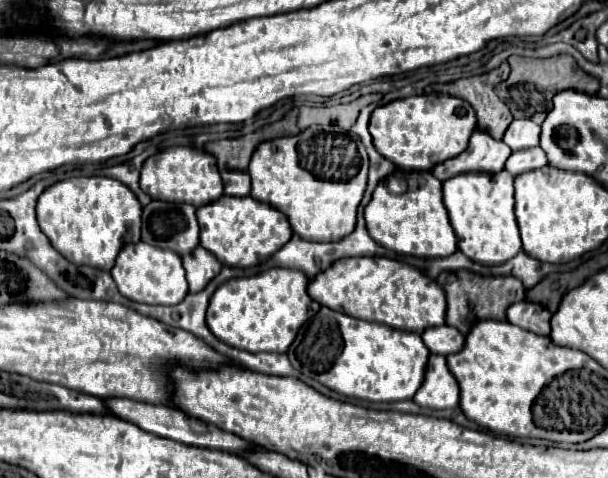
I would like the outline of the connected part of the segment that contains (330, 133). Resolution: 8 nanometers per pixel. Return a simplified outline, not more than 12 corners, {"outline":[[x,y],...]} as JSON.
{"outline":[[337,125],[263,141],[250,196],[297,235],[355,229],[367,151]]}

